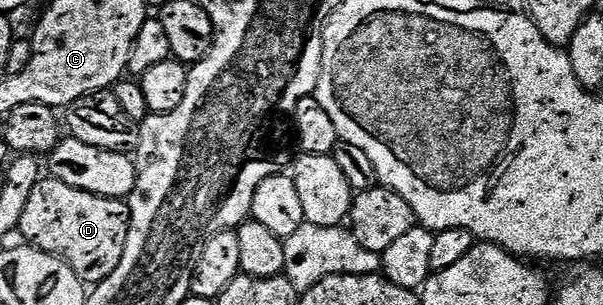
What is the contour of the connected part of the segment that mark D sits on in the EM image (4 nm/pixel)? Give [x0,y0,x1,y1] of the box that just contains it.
[18,176,132,284]

